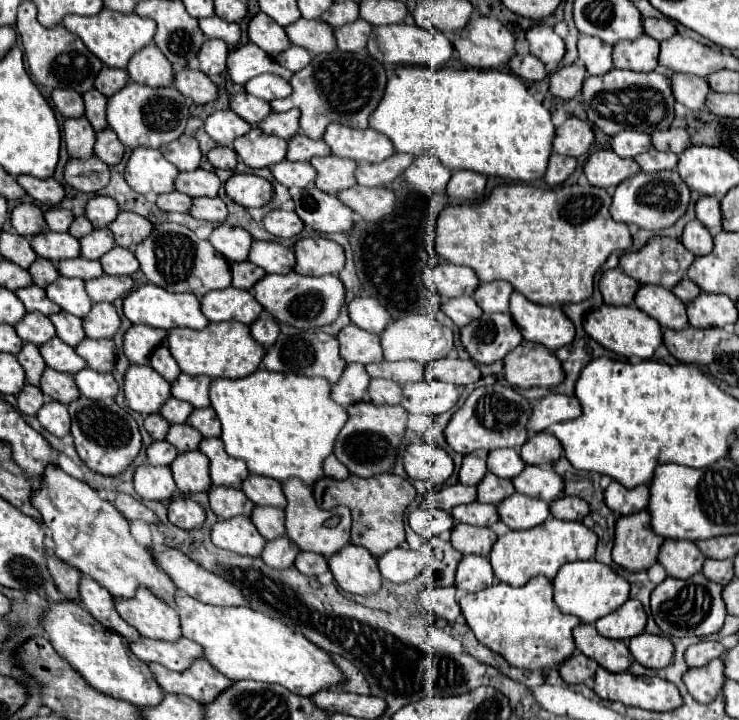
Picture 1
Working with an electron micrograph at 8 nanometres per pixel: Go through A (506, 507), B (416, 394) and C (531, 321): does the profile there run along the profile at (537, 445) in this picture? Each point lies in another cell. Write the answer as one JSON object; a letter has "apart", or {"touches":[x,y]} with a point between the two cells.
{"A":"apart","B":"apart","C":"apart"}

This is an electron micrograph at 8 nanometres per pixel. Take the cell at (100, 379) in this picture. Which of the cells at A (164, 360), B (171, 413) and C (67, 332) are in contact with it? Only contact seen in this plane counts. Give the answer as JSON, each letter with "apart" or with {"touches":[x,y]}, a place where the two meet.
{"A":"apart","B":"apart","C":"apart"}

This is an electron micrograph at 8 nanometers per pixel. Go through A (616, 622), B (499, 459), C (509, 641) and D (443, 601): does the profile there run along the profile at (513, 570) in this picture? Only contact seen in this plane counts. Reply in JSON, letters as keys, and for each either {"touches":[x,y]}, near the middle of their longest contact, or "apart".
{"A":"apart","B":"apart","C":{"touches":[524,583]},"D":"apart"}

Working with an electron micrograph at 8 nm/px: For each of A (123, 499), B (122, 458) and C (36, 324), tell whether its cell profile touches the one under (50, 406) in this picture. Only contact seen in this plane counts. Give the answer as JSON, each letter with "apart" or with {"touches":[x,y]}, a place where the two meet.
{"A":"apart","B":{"touches":[70,418]},"C":"apart"}

